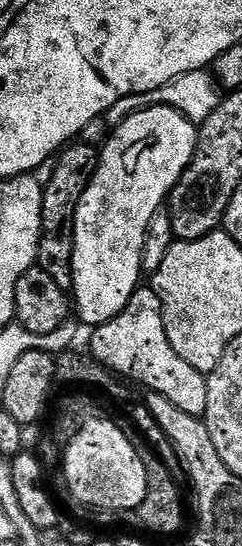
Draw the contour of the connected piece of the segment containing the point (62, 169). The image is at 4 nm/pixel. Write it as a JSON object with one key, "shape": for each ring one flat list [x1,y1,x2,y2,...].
{"shape":[[82,140,72,141,63,147,55,158,53,177,43,188,43,231,39,237,39,256,37,265,61,288,70,291,73,287,73,248,75,247,75,217,81,204,81,196,85,196,85,188,89,188,89,180,99,167,99,150]]}

